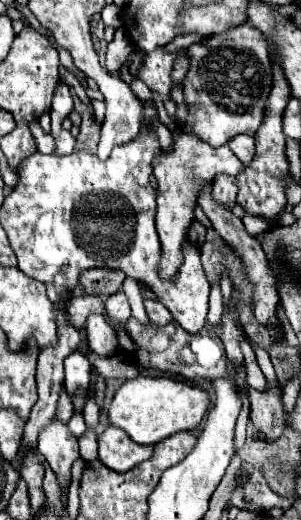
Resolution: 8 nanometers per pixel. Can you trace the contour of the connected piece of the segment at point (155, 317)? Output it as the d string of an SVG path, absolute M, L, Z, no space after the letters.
M144 300L144 306L146 306L146 314L150 318L150 322L154 326L166 326L172 322L172 314L168 312L166 306L162 306L160 302L152 302L152 300Z

